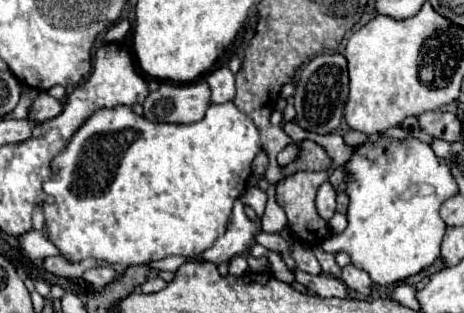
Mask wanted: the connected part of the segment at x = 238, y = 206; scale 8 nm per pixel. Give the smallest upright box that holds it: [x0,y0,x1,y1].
[200,199,258,264]

